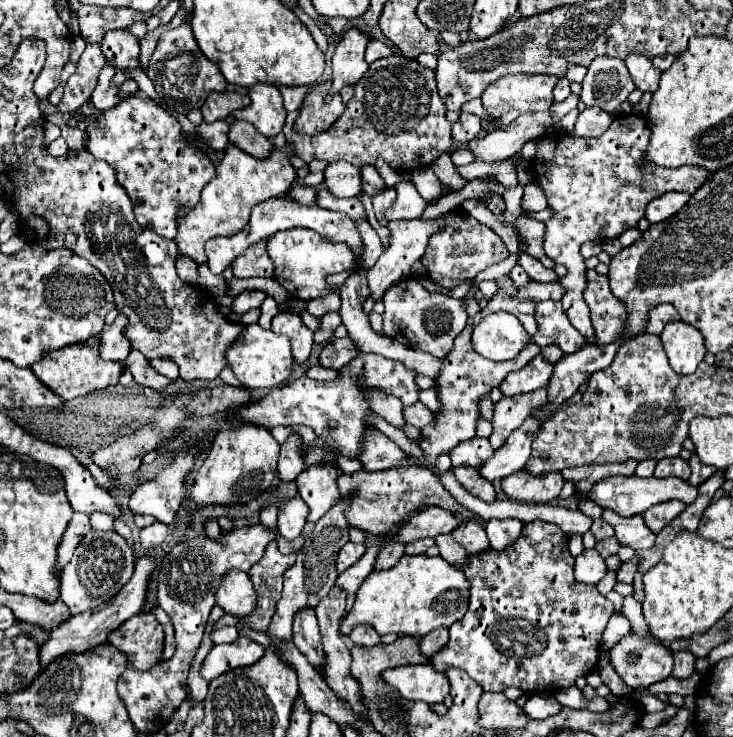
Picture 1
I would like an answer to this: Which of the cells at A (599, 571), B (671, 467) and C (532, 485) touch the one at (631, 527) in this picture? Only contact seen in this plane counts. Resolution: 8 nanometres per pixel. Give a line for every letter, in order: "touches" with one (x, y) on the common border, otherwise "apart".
A: apart
B: apart
C: apart

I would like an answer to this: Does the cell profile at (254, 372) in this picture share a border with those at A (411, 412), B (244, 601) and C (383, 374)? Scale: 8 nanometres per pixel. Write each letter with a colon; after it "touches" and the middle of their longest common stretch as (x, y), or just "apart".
A: apart
B: apart
C: touches (275, 386)

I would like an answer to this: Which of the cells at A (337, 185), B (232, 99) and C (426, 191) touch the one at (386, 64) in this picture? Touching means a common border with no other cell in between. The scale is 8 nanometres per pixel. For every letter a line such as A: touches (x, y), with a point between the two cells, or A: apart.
A: touches (345, 161)
B: apart
C: touches (421, 168)

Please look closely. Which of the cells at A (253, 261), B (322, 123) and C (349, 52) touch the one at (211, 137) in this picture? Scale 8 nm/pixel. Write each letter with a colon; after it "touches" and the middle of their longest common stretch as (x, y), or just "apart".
A: apart
B: apart
C: apart

